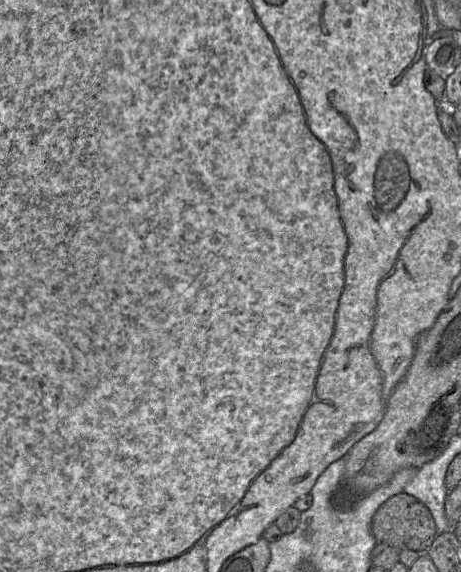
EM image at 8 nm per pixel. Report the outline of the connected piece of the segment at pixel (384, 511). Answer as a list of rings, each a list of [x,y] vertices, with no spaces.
[[[405,492],[390,497],[377,509],[372,518],[371,532],[377,543],[381,542],[399,550],[409,549],[419,553],[426,553],[438,535],[435,520],[428,507]]]

